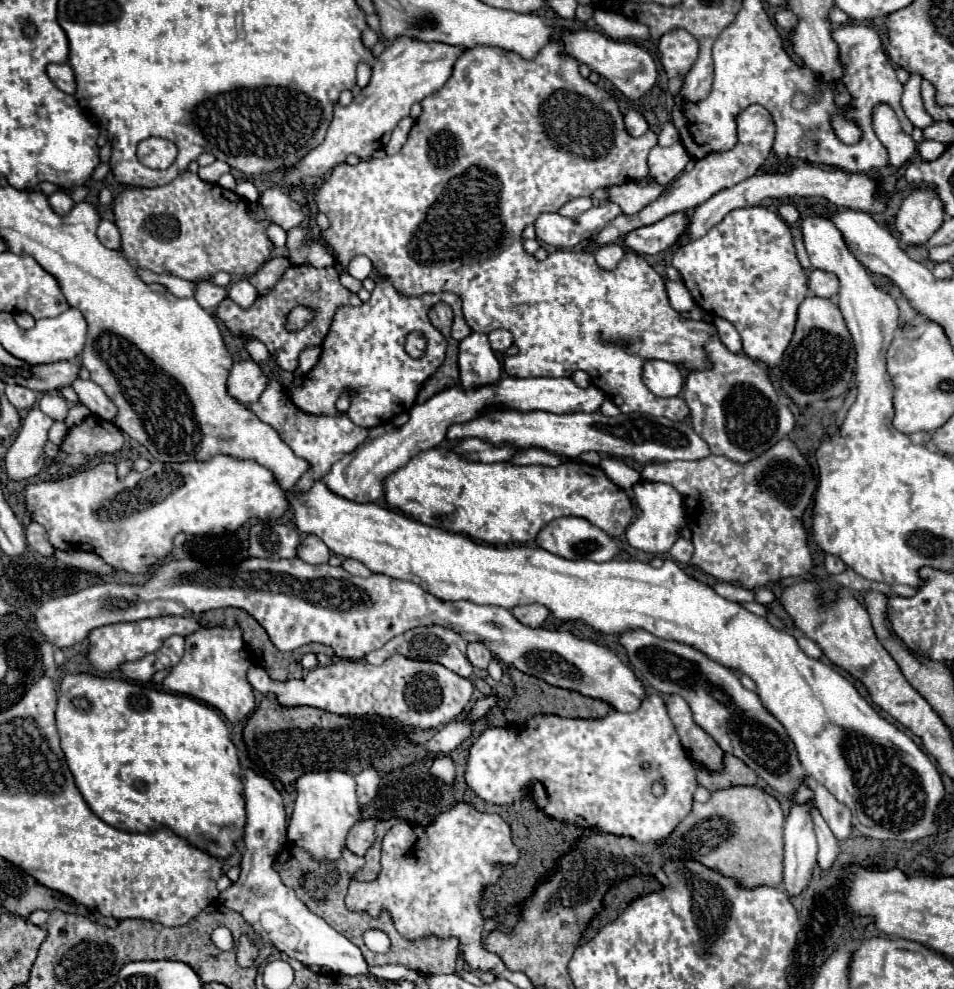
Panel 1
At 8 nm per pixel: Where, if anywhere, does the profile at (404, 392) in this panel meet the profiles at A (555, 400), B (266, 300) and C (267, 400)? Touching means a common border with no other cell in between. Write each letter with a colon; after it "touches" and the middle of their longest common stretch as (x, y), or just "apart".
A: touches (380, 424)
B: touches (334, 314)
C: touches (306, 411)

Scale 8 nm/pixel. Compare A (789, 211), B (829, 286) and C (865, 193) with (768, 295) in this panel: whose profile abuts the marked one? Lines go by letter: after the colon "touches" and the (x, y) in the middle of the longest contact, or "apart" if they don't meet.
A: touches (781, 217)
B: touches (807, 283)
C: touches (718, 222)

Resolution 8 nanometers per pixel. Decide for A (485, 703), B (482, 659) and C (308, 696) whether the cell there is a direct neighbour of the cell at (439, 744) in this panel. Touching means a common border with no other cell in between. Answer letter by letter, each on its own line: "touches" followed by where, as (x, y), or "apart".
A: touches (467, 719)
B: apart
C: touches (449, 721)

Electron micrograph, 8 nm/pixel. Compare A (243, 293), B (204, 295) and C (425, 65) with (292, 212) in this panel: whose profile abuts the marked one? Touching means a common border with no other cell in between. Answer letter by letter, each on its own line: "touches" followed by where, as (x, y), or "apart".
A: apart
B: apart
C: touches (293, 199)

